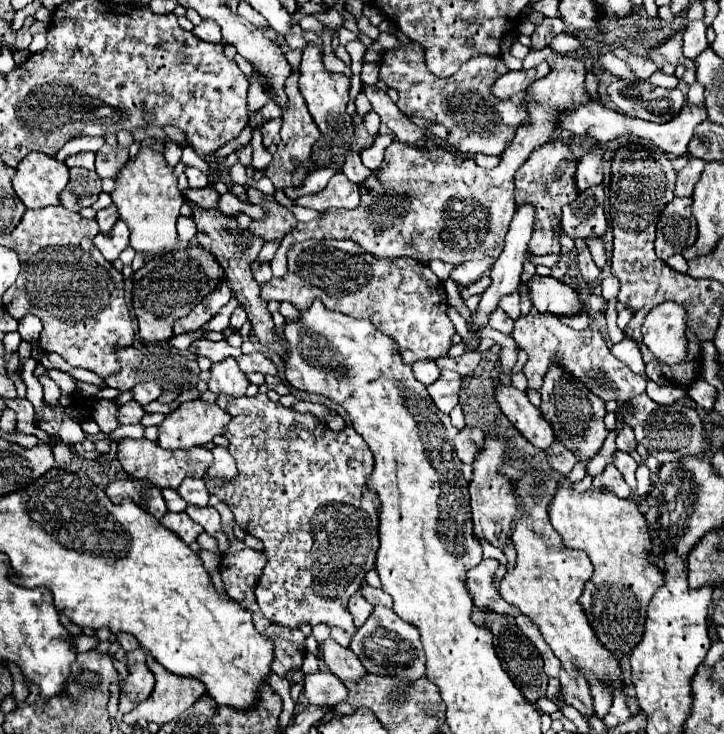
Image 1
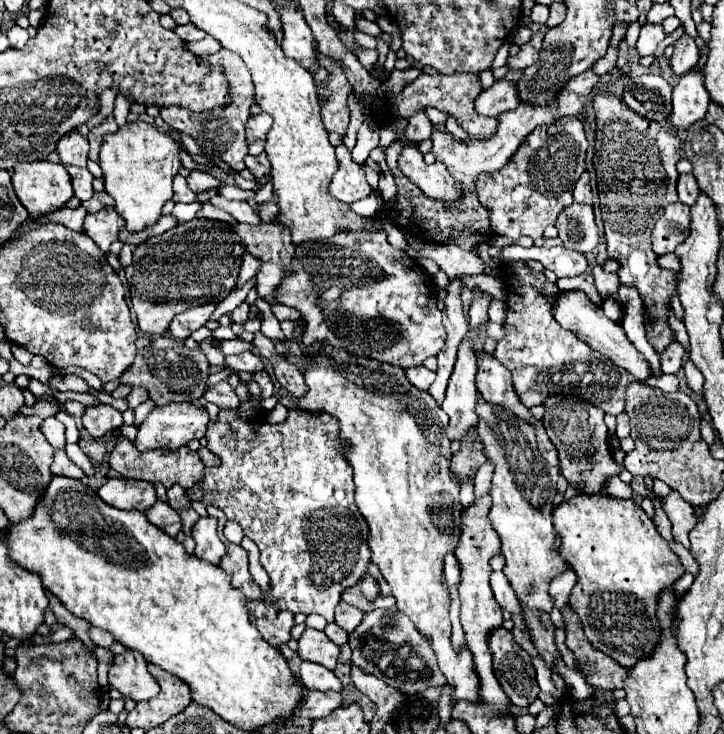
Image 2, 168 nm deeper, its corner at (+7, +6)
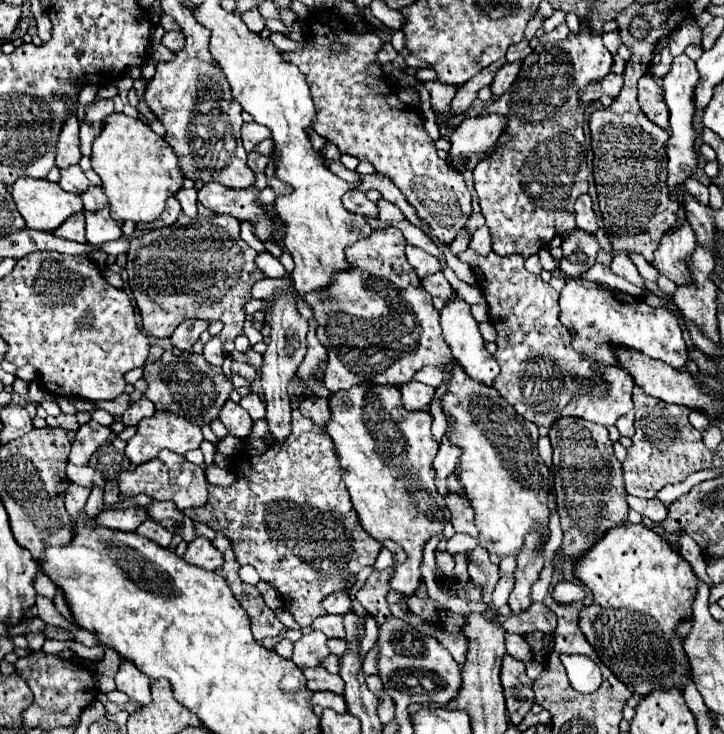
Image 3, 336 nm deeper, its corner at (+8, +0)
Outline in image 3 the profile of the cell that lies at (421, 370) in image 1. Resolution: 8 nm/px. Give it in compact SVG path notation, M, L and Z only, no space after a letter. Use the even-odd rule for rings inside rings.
M409 381L405 385L399 387L401 391L401 403L407 411L419 411L419 409L425 409L429 403L431 403L431 397L433 397L433 387L429 385L423 385L423 383L417 383L417 381Z

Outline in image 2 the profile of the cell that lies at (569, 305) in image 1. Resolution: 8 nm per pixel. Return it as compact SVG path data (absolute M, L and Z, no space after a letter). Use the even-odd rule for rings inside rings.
M558 291L558 297L554 297L554 303L552 303L552 315L554 319L568 331L576 333L582 341L586 341L594 351L602 353L604 357L608 357L614 365L630 371L636 379L646 379L650 377L650 369L648 369L648 363L644 361L644 357L634 349L634 345L626 339L626 333L624 329L610 321L600 307L596 307L588 297L586 293L582 291Z

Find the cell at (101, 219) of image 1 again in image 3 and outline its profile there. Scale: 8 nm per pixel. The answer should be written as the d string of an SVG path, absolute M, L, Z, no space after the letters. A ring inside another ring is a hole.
M91 185L91 187L89 187L87 191L83 191L79 197L83 199L83 205L85 205L87 211L95 211L95 209L101 209L101 207L107 205L107 199L105 199L103 189L97 187L97 185Z

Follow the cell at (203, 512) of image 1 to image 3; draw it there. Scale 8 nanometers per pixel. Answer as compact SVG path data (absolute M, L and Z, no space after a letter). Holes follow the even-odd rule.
M197 537L193 543L189 543L183 559L189 565L195 565L195 567L201 567L207 571L217 571L223 563L223 555L207 539L201 539L201 537Z

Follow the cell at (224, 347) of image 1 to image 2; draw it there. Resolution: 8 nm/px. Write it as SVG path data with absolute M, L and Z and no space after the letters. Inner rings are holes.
M238 337L236 339L230 339L230 341L218 341L218 339L214 339L214 343L212 343L218 351L222 351L222 355L238 355L238 353L244 353L244 351L250 351L252 349L252 343L244 343L244 341L240 341Z

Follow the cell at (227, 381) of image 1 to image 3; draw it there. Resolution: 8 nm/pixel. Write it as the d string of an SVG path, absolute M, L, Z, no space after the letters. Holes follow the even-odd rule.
M233 401L225 403L225 407L221 409L221 423L227 427L229 435L233 435L237 439L247 439L251 435L253 419L241 405L237 405Z

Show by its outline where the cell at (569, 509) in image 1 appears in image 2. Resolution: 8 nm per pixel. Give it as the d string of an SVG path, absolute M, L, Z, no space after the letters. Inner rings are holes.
M582 493L556 505L552 509L552 523L562 539L562 557L576 569L578 581L570 593L570 607L578 613L590 645L610 655L622 667L630 667L634 661L648 657L650 649L654 649L658 643L658 619L654 615L656 597L664 587L672 587L674 581L684 573L678 555L672 553L670 545L658 535L652 519L634 499L610 497L606 493Z

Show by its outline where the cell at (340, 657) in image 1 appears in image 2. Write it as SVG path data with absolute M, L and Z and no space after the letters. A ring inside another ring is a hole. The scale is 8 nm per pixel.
M306 627L306 631L302 633L302 637L298 639L298 655L304 661L312 661L318 665L324 665L326 669L334 671L336 669L336 661L340 655L340 647L334 645L324 631L318 629L310 629Z

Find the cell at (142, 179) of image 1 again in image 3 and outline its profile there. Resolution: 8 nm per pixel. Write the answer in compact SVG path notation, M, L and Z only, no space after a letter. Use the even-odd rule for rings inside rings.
M113 113L105 119L101 135L93 141L91 167L103 181L101 187L109 199L111 217L117 221L149 223L157 219L165 201L175 195L183 183L171 145L155 135L145 121L127 117L125 113Z

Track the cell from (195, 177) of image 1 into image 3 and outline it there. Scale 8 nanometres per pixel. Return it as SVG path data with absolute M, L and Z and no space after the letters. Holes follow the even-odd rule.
M205 183L197 193L197 199L217 215L231 215L241 223L253 225L253 235L259 241L273 241L277 233L277 217L271 209L265 209L257 199L259 191L233 191L221 187L221 183Z

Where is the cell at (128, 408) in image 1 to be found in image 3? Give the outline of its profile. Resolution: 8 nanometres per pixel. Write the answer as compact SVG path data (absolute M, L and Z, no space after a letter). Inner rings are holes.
M89 421L87 425L81 425L81 429L75 435L75 443L69 453L69 461L73 465L89 465L91 455L111 437L111 429L103 427L95 421Z

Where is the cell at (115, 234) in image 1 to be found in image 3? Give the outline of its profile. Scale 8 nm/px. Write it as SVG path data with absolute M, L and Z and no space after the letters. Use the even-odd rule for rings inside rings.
M107 205L99 211L85 211L85 223L87 223L87 243L95 247L107 241L119 239L123 235L121 233L123 223L117 223L115 219L111 219Z

